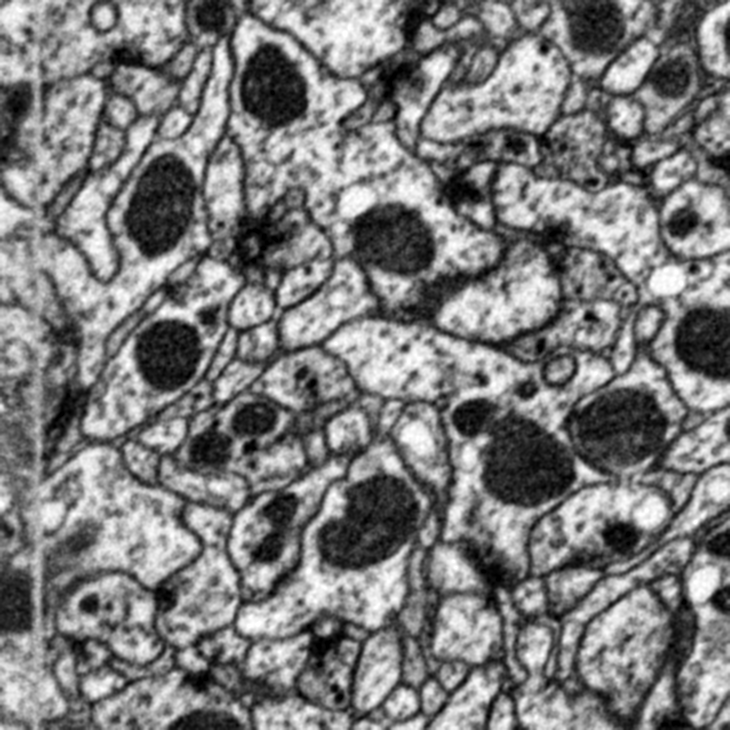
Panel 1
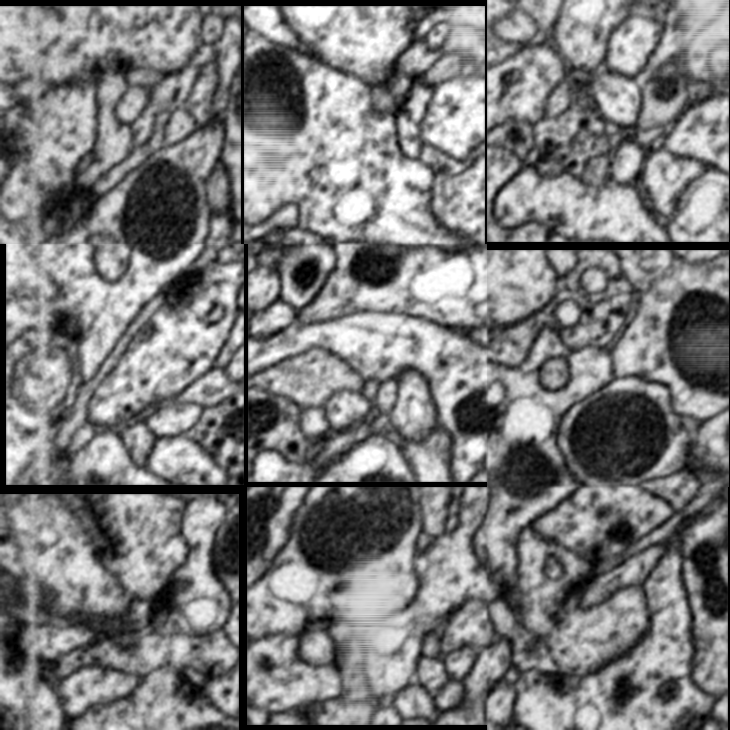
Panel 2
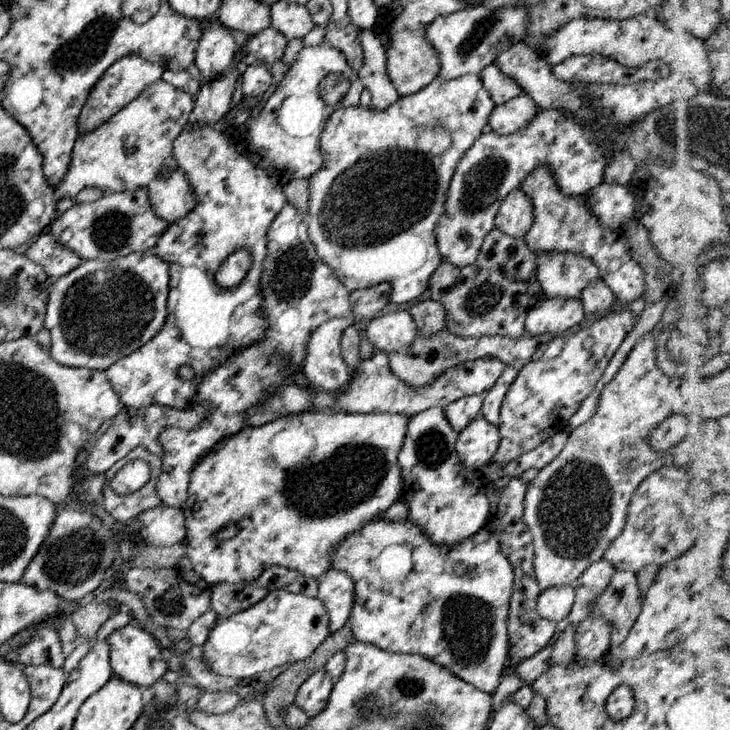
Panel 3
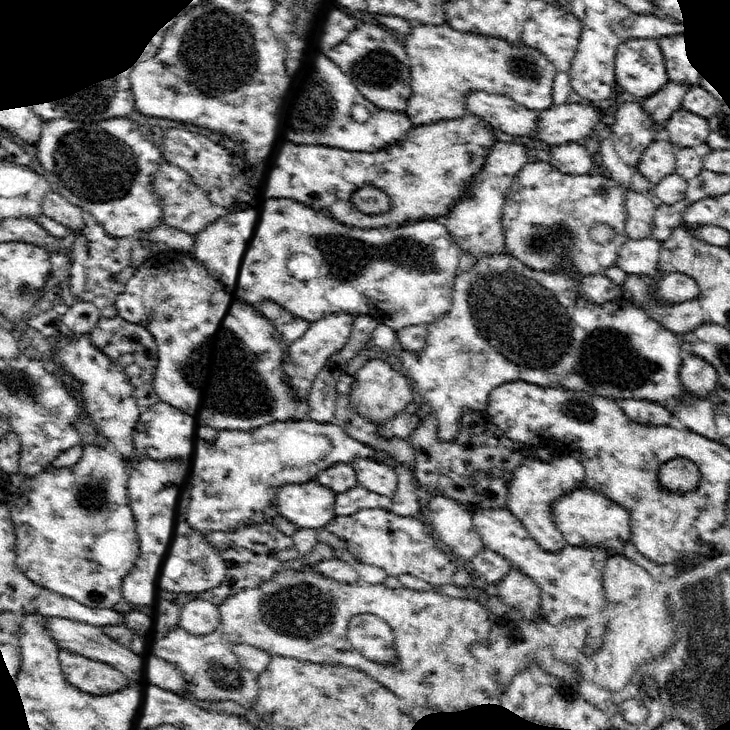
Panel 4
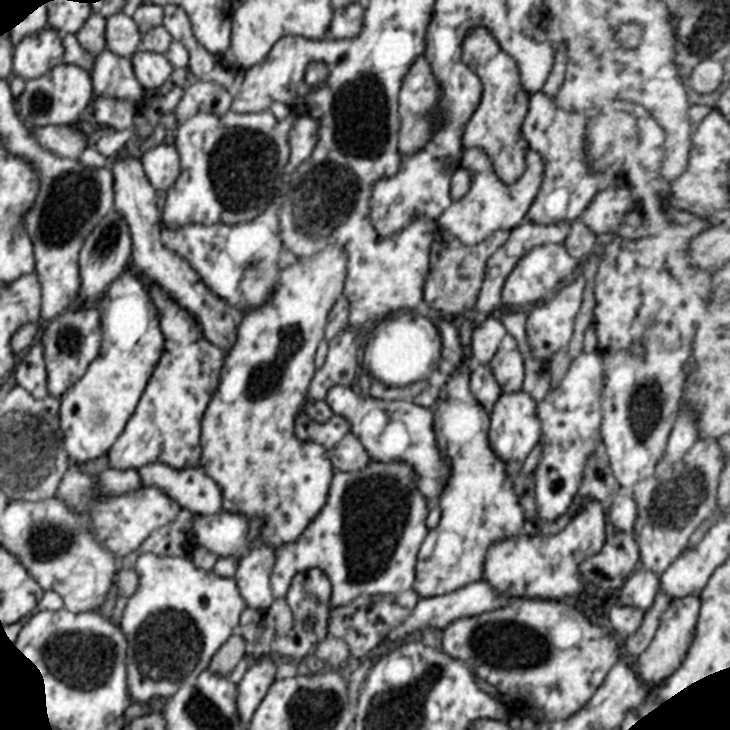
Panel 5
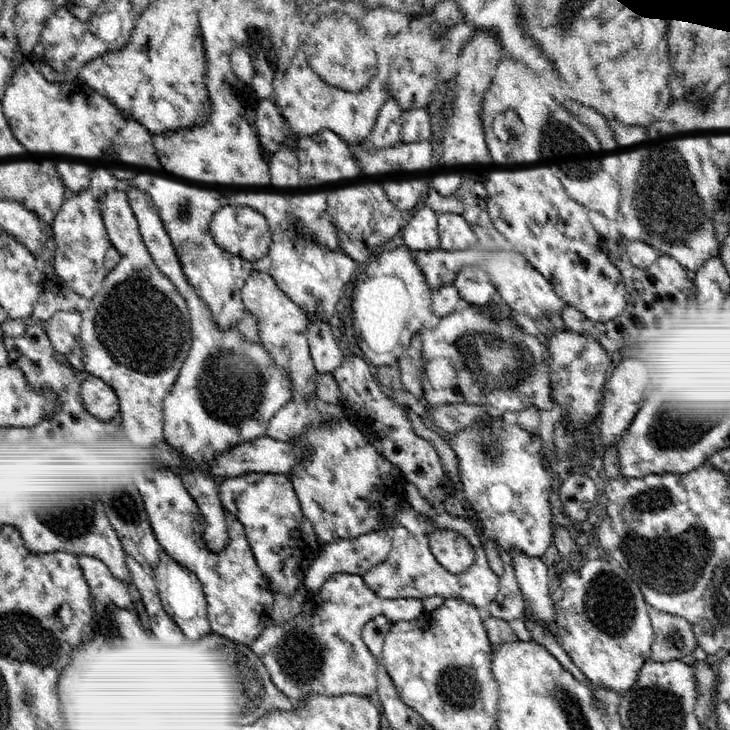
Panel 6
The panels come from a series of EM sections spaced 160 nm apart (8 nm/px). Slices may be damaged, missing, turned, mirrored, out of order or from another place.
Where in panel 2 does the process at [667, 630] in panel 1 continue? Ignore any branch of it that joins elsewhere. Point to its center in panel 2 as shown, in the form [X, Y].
[582, 642]

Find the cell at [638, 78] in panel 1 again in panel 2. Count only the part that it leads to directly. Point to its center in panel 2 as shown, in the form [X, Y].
[632, 45]

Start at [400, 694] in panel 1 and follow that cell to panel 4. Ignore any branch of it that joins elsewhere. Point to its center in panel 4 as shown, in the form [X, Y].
[657, 162]

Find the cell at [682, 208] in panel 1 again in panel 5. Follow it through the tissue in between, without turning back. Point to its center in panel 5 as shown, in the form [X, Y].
[74, 664]

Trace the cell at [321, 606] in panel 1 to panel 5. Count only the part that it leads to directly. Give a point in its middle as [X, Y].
[324, 202]

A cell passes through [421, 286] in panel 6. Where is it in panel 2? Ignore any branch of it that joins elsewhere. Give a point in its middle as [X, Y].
[343, 408]

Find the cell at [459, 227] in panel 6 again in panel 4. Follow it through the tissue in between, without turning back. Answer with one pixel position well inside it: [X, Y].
[347, 500]

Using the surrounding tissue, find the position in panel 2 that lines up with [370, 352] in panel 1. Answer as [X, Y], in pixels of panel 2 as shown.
[374, 346]

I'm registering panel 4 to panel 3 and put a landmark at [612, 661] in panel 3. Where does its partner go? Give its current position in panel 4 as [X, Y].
[163, 699]

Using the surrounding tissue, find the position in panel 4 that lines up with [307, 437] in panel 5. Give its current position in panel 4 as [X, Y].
[286, 303]

